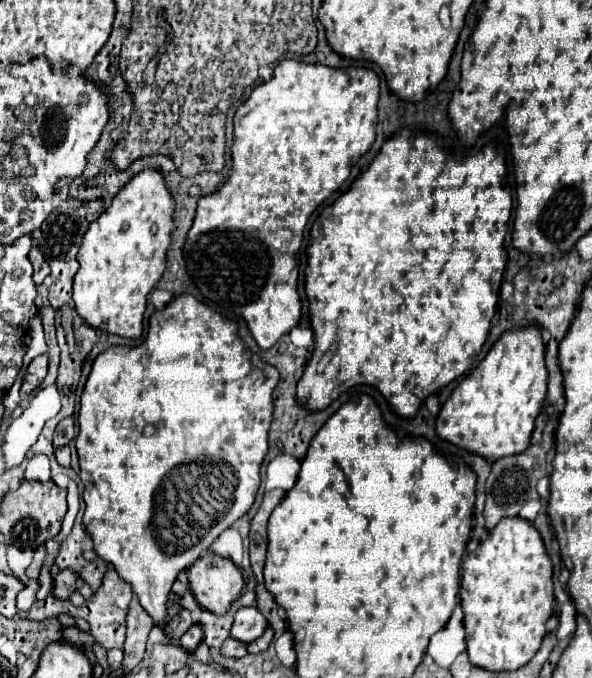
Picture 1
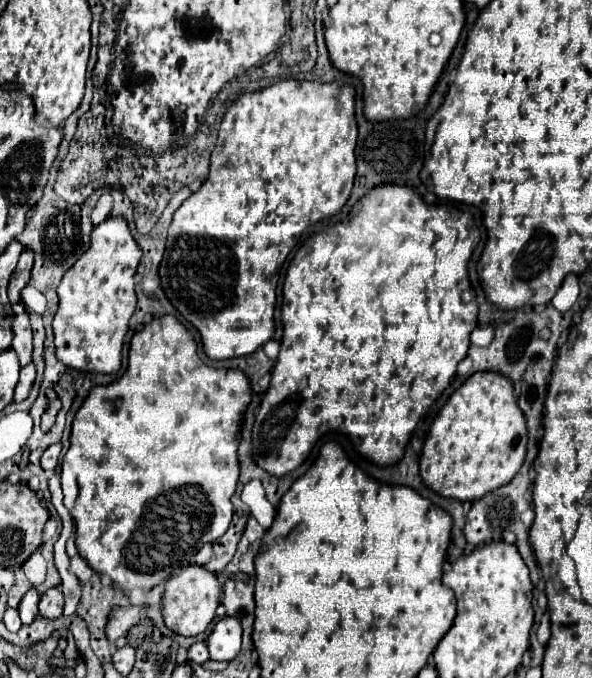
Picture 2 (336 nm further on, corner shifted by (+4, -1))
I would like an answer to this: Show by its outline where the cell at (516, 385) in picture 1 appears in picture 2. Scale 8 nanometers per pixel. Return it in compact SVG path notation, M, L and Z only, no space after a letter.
M472 374L434 418L422 448L422 482L444 498L474 502L498 486L506 486L526 456L526 420L514 398L512 382L502 374Z

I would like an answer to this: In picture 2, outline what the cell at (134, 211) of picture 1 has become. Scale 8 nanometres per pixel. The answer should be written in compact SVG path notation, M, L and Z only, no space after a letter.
M106 218L92 230L90 248L74 262L74 266L64 274L58 286L58 310L54 314L54 346L56 358L70 370L78 372L96 372L96 374L114 374L122 366L122 342L128 330L128 320L136 308L136 268L140 262L142 250L130 234L130 228L124 218Z

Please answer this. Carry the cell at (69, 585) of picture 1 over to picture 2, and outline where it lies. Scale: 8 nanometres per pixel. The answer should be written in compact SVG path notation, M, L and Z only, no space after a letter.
M50 588L48 592L42 594L40 604L38 604L38 610L40 610L40 616L42 618L54 620L54 618L62 616L62 606L64 606L64 598L62 598L60 588Z

